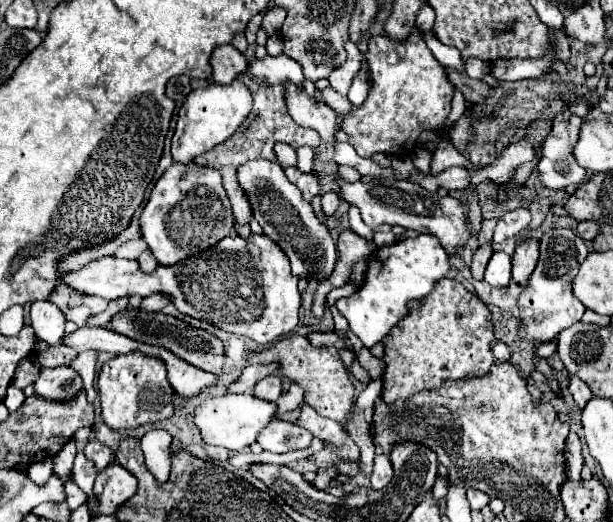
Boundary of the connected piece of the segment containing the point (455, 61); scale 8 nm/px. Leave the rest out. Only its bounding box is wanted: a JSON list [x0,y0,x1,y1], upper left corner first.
[424,31,464,73]

